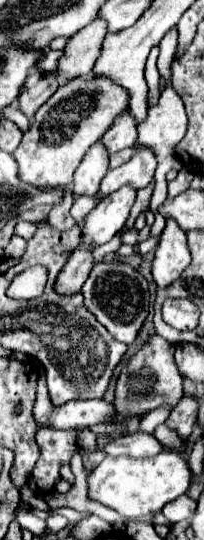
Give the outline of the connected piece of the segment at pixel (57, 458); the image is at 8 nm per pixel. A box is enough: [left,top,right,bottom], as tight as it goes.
[29,427,79,493]

